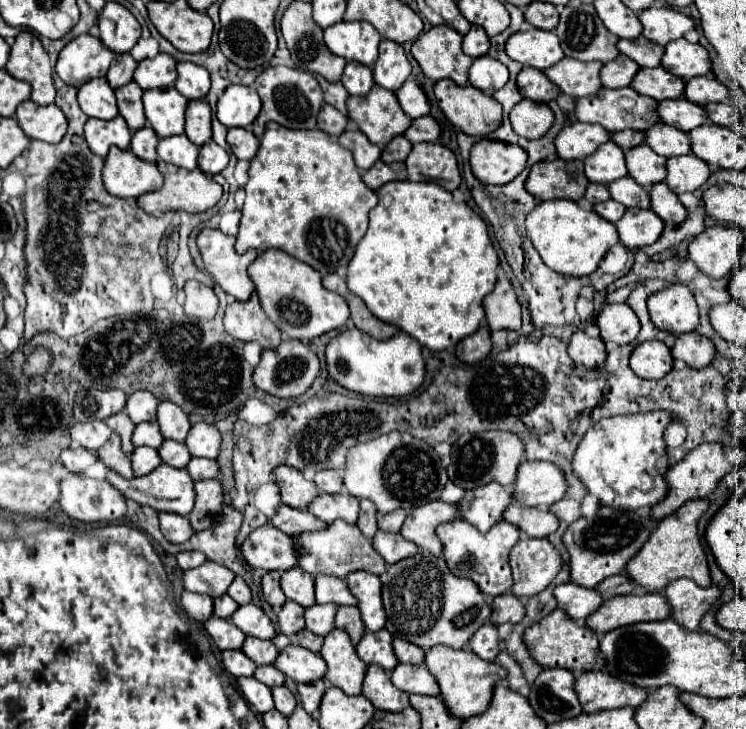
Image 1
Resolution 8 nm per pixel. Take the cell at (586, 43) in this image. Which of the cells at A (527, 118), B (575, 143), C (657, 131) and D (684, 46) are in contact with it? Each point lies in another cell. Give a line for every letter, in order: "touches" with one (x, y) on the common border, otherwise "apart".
A: apart
B: apart
C: apart
D: apart

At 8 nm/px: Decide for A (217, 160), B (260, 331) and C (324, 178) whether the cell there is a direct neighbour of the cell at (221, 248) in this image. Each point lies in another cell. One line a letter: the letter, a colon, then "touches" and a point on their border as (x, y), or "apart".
A: apart
B: touches (248, 298)
C: touches (245, 251)

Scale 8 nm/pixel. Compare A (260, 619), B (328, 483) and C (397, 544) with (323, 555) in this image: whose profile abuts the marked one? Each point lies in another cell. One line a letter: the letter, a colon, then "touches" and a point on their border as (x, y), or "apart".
A: apart
B: apart
C: touches (378, 553)

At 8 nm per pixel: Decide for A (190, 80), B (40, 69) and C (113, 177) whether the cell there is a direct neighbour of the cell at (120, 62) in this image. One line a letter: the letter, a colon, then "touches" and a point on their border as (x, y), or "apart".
A: apart
B: apart
C: apart

